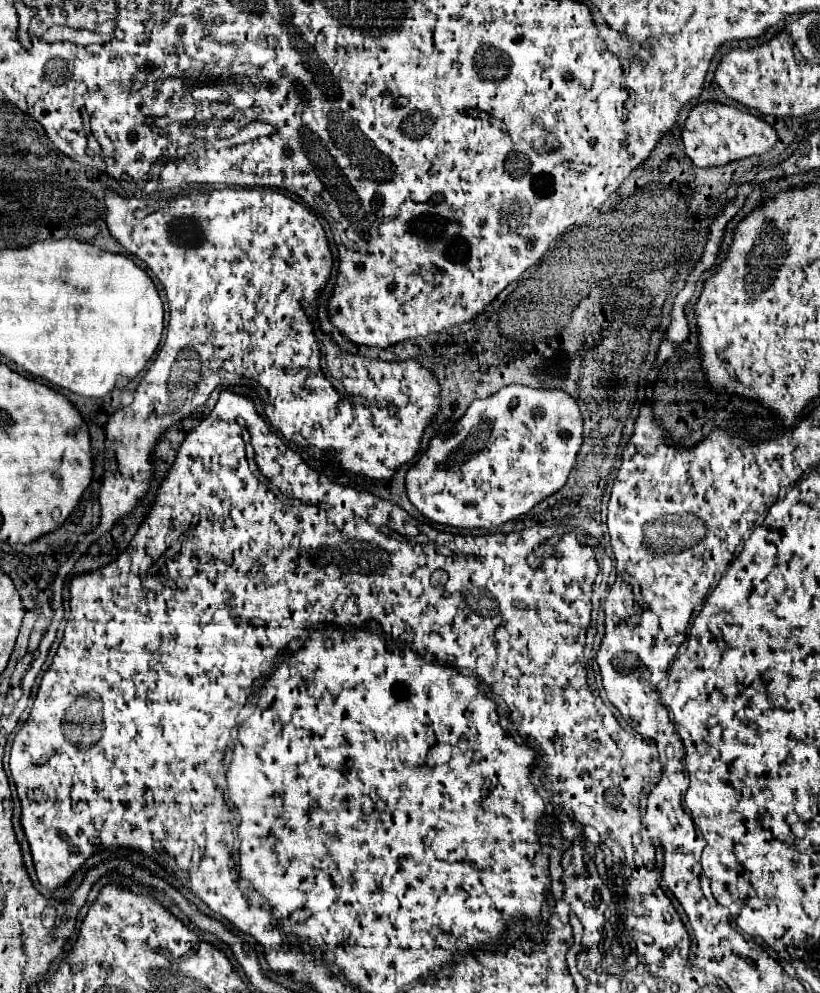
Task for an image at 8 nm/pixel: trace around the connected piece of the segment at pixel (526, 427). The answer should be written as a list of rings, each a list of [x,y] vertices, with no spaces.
[[[509,385],[488,399],[474,401],[452,425],[448,437],[430,441],[424,455],[406,473],[406,489],[412,505],[430,521],[456,529],[496,529],[510,519],[528,513],[536,503],[560,491],[582,447],[582,413],[574,397],[562,389],[533,389]]]

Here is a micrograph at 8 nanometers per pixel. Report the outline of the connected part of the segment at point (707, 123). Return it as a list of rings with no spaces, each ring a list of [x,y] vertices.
[[[716,101],[698,103],[688,113],[682,127],[684,151],[696,167],[718,167],[742,157],[760,155],[772,149],[776,141],[778,141],[776,131],[766,121],[754,117],[748,111],[740,111],[736,107],[728,107]]]

